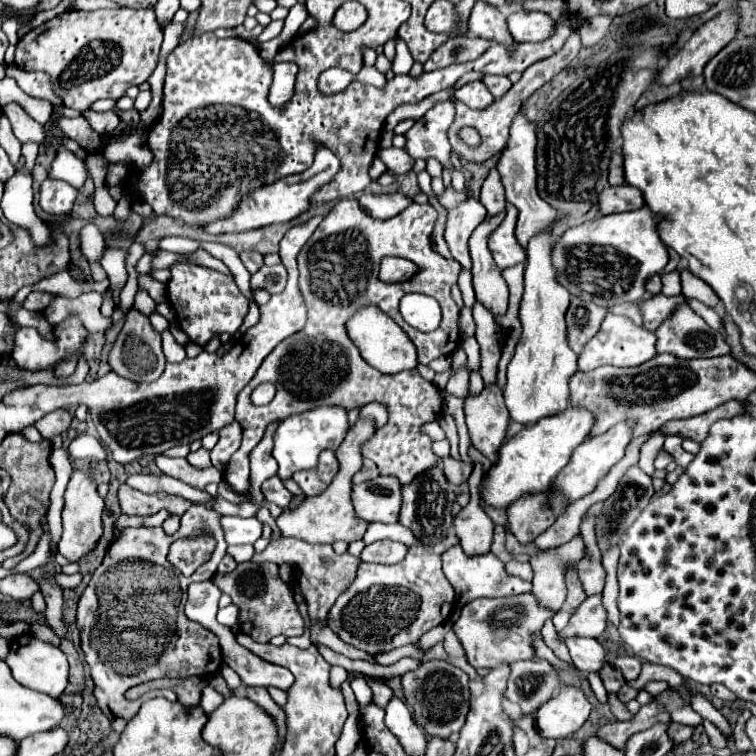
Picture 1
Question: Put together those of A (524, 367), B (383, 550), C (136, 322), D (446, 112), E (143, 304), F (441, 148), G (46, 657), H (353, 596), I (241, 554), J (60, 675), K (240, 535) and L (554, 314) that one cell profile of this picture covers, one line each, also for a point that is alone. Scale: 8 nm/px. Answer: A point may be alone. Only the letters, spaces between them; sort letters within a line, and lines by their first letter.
A L
B
C
D F
E
G J
H
I
K

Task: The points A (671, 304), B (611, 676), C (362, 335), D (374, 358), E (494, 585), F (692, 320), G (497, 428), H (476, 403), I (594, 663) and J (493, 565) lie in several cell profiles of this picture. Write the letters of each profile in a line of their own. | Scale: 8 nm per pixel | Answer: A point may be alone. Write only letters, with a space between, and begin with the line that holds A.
A
B
C D
E J
F
G H
I

